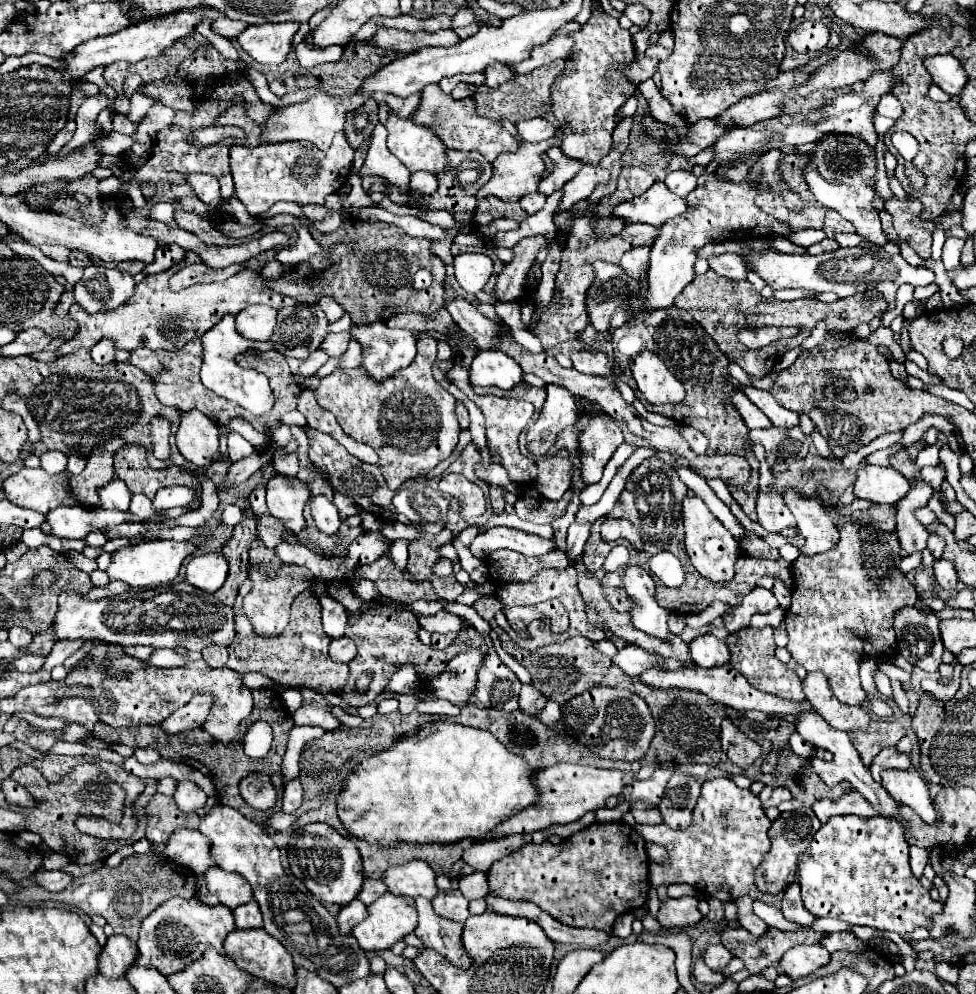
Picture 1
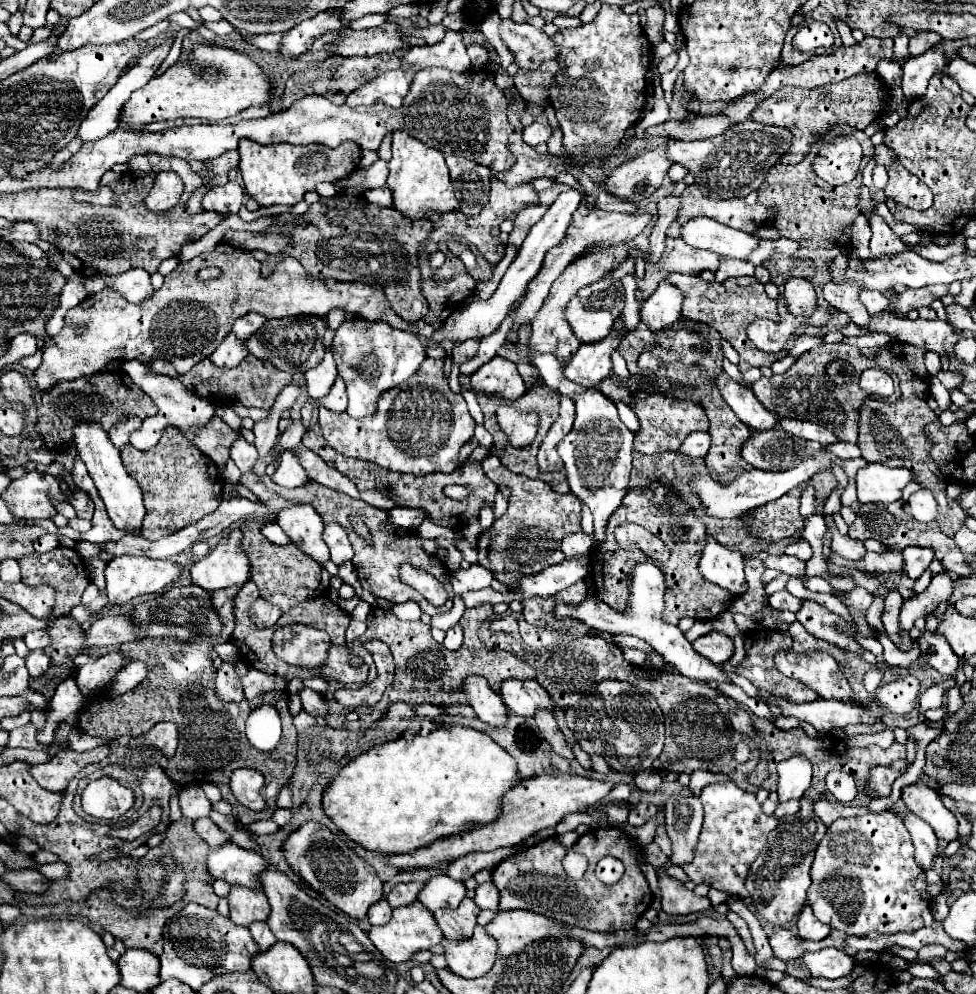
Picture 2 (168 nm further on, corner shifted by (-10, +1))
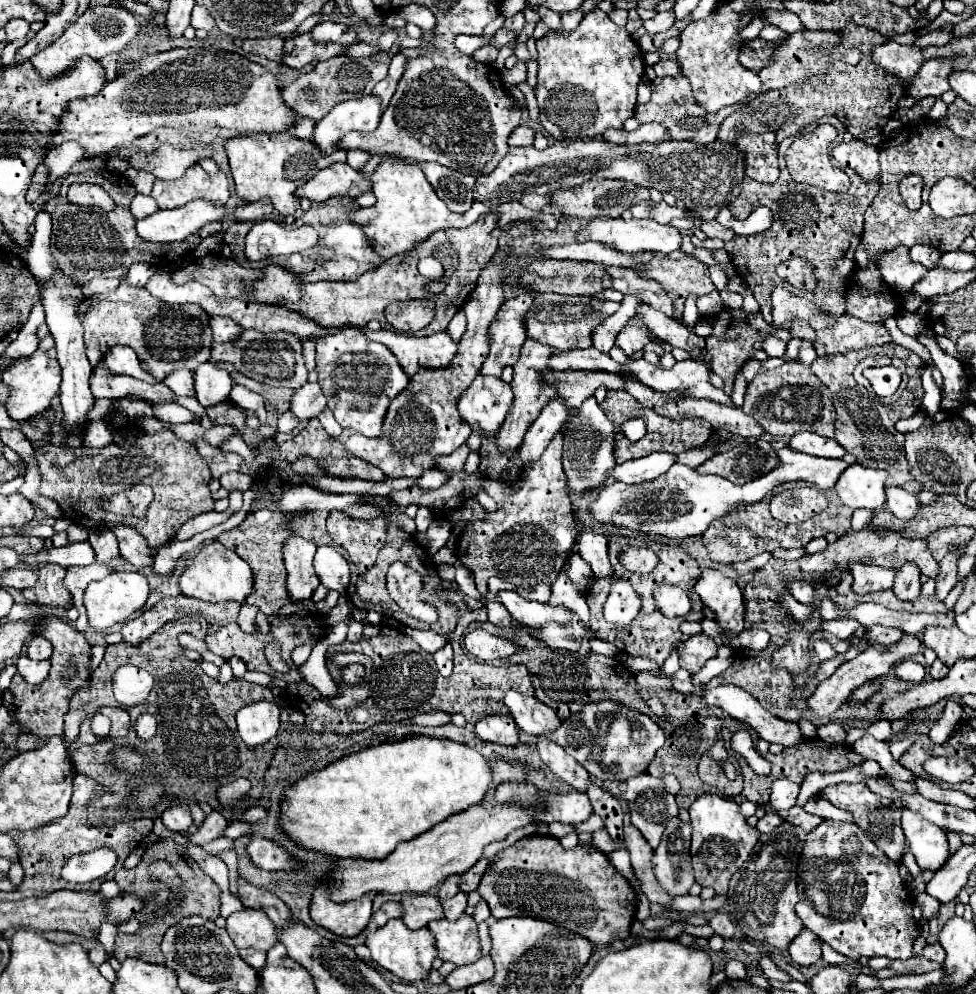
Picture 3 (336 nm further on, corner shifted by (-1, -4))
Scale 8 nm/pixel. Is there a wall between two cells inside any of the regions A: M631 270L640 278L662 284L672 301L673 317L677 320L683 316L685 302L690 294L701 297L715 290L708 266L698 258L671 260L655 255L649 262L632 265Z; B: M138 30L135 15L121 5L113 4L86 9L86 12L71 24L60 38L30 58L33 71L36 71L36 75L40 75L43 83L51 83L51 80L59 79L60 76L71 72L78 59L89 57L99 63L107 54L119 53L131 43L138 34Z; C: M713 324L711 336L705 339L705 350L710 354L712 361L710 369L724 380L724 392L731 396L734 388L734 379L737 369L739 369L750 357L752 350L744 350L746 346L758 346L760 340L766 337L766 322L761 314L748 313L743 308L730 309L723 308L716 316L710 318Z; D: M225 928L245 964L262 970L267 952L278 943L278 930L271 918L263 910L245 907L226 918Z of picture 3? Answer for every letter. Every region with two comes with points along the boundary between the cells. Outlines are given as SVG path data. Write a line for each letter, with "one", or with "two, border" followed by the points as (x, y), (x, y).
A: one
B: one
C: one
D: two, border (240, 950), (242, 948), (252, 948), (266, 953)

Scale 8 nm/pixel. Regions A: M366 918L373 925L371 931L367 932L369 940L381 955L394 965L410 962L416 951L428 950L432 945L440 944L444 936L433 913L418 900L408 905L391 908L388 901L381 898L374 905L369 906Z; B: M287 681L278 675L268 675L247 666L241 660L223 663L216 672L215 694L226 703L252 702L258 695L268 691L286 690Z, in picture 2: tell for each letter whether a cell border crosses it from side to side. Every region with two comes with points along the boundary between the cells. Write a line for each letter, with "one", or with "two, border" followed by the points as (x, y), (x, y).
A: two, border (392, 908), (388, 921), (373, 926)
B: two, border (232, 663), (235, 676), (242, 688), (244, 699)

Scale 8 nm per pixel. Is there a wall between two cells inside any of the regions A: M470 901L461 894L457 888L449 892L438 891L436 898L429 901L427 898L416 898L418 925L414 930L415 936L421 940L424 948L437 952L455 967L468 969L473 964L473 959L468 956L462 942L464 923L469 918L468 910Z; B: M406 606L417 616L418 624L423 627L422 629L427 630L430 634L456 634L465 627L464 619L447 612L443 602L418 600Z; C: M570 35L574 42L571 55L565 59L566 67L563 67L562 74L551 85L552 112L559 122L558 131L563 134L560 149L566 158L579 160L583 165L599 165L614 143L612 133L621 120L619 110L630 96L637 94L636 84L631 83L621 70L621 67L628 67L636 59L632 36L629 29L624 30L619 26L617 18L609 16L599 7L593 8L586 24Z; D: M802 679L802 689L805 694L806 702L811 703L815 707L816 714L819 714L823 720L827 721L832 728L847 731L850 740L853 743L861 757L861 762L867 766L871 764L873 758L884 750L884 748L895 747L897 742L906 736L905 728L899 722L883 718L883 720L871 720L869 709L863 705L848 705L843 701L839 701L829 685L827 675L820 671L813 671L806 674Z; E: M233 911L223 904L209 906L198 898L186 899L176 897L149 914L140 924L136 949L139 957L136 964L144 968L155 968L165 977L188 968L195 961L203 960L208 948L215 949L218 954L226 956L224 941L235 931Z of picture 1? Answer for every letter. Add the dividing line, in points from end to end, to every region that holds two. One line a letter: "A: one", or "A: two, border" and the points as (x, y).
A: two, border (432, 901), (432, 909), (437, 914), (463, 923)
B: two, border (445, 610), (440, 609), (432, 615), (420, 613), (416, 615)
C: one
D: two, border (872, 722), (861, 730), (850, 730), (847, 732)
E: one

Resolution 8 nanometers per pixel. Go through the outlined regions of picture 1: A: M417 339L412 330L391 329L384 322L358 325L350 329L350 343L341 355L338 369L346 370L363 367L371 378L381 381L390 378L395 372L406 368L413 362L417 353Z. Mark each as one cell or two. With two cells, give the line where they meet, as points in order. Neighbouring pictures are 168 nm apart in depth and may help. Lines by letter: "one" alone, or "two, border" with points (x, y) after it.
A: two, border (350, 339), (352, 338), (358, 345), (358, 352), (361, 357), (360, 366)

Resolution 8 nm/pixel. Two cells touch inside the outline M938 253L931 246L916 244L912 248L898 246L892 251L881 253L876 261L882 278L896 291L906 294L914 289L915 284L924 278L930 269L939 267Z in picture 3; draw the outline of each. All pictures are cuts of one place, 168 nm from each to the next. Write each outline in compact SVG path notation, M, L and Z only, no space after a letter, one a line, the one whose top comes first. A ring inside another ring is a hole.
M916 244L916 246L909 249L909 253L913 261L926 266L929 270L940 266L939 258L942 256L942 253L938 253L938 250L935 250L931 246Z
M906 246L881 253L876 261L886 283L903 294L911 292L915 284L929 272L926 266L911 259Z

